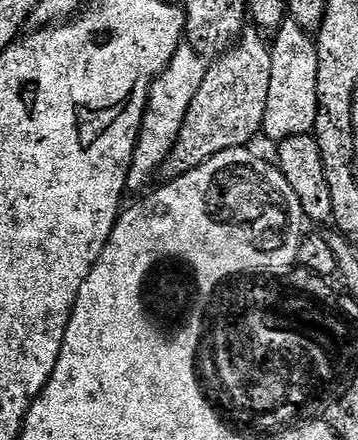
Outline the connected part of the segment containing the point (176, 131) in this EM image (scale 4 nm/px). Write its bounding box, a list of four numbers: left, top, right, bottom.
[127,43,208,190]

